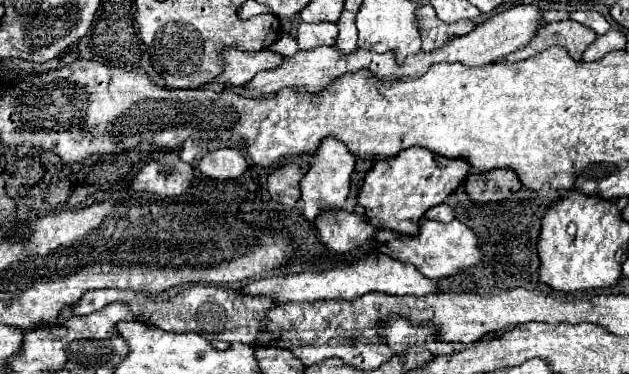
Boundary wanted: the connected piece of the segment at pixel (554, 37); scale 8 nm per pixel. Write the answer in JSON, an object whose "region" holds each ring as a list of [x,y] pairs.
{"region":[[[566,19],[566,21],[558,21],[558,23],[548,23],[546,27],[542,27],[542,31],[530,41],[530,45],[526,45],[524,49],[518,49],[514,51],[512,55],[506,57],[508,63],[514,63],[514,61],[522,61],[522,59],[528,59],[552,45],[560,45],[560,47],[566,47],[570,57],[580,61],[582,59],[582,51],[588,47],[588,43],[592,43],[596,39],[596,31],[592,31],[590,27],[578,23],[578,21],[572,21],[572,19]]]}

